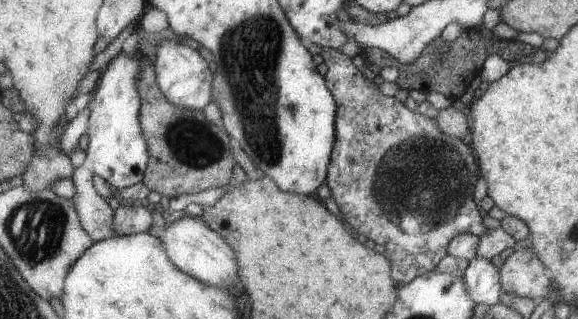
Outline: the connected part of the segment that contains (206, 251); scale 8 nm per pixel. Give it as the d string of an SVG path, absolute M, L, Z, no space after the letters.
M185 214L180 220L166 223L158 240L163 242L164 252L172 264L190 277L216 288L234 288L238 280L238 268L234 252L227 240L200 218Z

